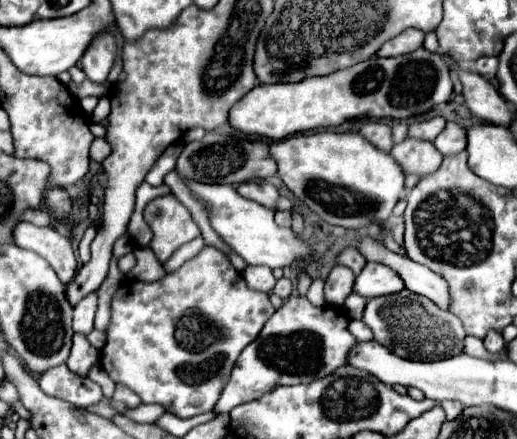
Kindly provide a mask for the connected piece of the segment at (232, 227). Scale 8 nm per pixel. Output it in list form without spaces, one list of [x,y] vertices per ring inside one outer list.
[[[186,180],[186,184],[194,196],[198,196],[210,206],[208,218],[214,232],[230,246],[230,250],[240,254],[246,260],[246,264],[264,264],[268,268],[284,268],[298,258],[310,256],[310,248],[290,228],[282,228],[274,222],[274,212],[270,208],[264,208],[258,202],[242,198],[234,186],[196,184],[192,180]]]

